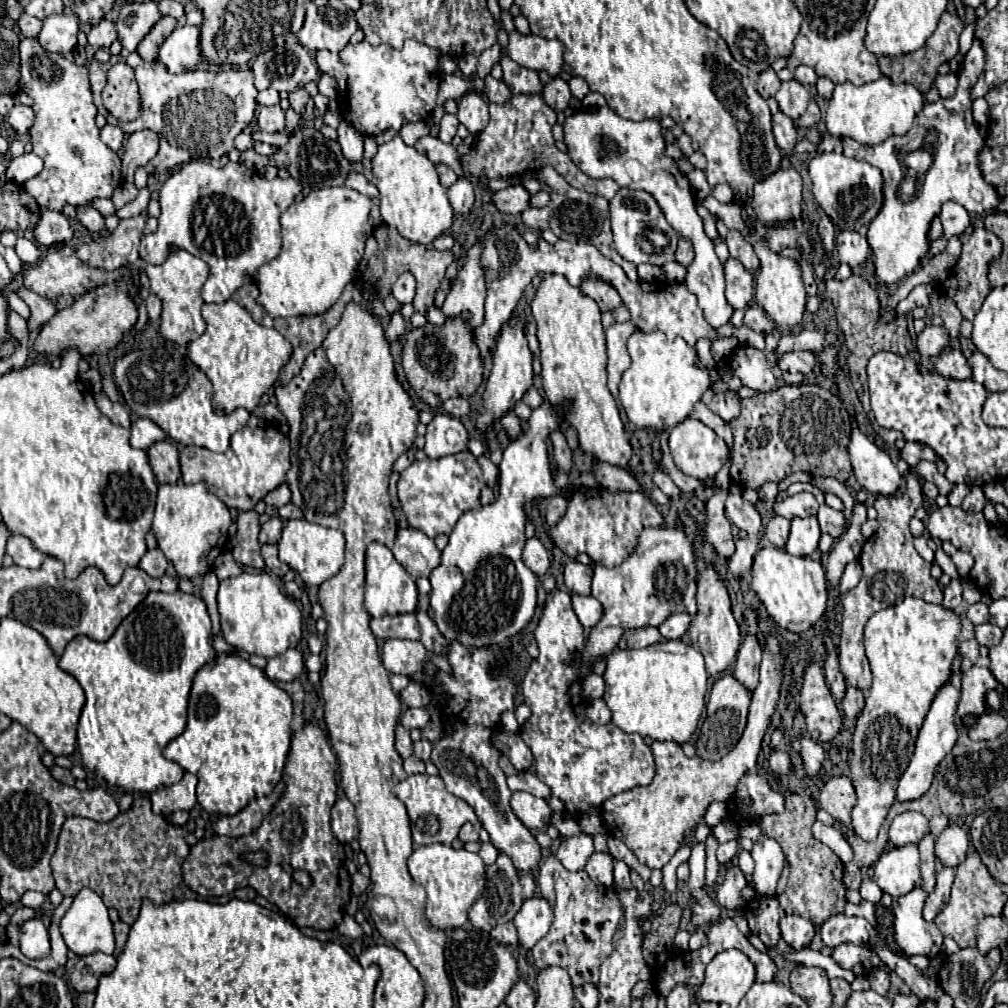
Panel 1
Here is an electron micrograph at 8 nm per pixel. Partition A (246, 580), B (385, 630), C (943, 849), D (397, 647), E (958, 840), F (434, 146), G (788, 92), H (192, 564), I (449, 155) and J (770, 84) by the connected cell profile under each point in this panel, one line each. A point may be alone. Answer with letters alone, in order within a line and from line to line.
A
B
C E
D
F I
G
H
J

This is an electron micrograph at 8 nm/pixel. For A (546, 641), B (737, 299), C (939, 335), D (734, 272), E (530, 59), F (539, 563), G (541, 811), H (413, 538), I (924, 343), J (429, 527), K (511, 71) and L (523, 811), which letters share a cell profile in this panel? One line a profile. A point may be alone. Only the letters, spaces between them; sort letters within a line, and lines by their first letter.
A
B D
C I
E
F
G L
H
J
K

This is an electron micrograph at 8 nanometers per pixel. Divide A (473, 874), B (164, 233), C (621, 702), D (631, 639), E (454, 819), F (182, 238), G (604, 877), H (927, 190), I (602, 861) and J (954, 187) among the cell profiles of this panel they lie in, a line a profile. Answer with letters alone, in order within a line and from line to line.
A
B F
C
D
E
G I
H J

